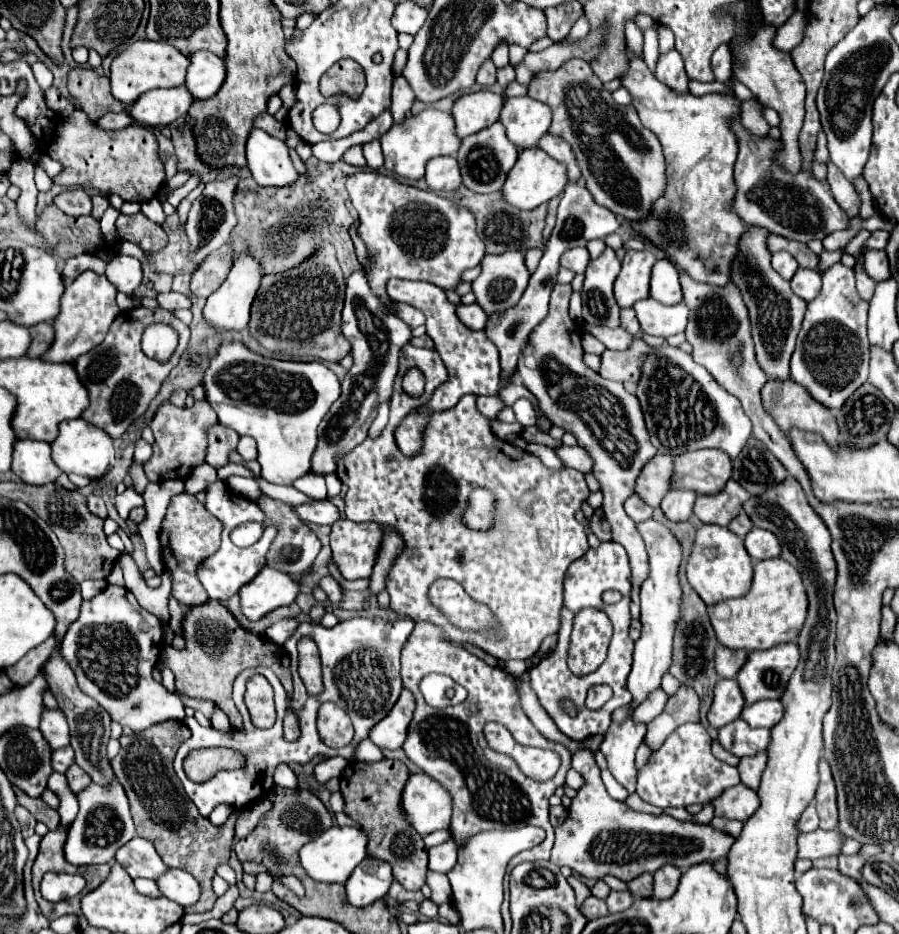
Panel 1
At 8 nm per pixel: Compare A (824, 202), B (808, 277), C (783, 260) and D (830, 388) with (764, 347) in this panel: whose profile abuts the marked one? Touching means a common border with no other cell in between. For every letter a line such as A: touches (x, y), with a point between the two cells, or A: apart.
A: touches (761, 226)
B: touches (791, 289)
C: touches (776, 270)
D: touches (795, 339)

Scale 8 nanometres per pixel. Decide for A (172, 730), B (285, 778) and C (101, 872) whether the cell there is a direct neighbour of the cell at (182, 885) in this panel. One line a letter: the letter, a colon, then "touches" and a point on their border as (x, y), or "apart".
A: touches (194, 878)
B: apart
C: apart

